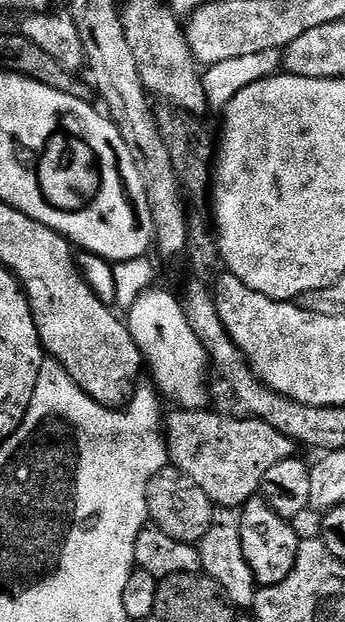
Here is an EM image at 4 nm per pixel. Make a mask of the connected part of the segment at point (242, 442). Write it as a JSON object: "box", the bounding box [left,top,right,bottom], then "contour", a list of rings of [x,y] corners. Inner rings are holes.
{"box":[165,409,297,509],"contour":[[[185,409],[171,410],[165,416],[165,439],[167,454],[175,471],[188,476],[194,484],[201,486],[211,503],[220,508],[242,509],[245,501],[260,491],[262,478],[271,466],[294,457],[297,446],[285,434],[277,434],[273,426],[254,418],[234,420],[231,416],[218,416],[212,410]]]}

